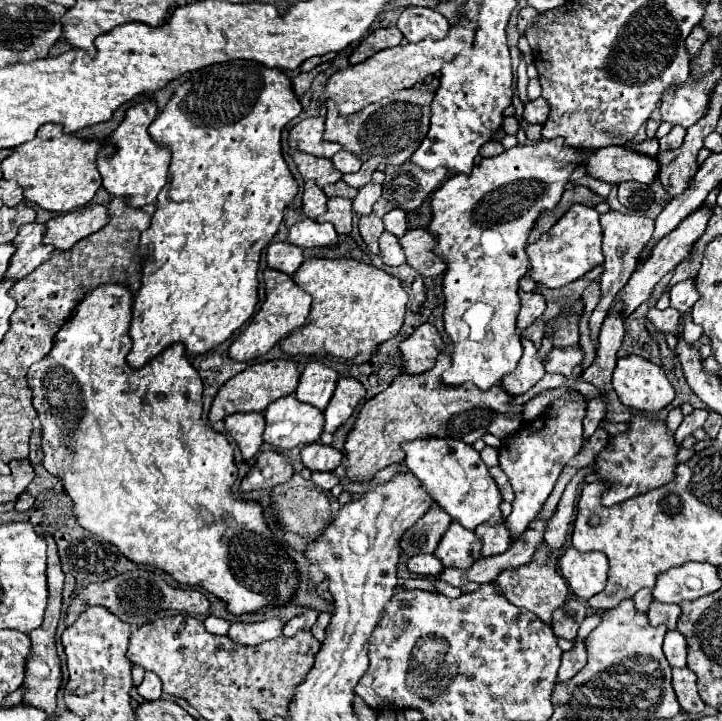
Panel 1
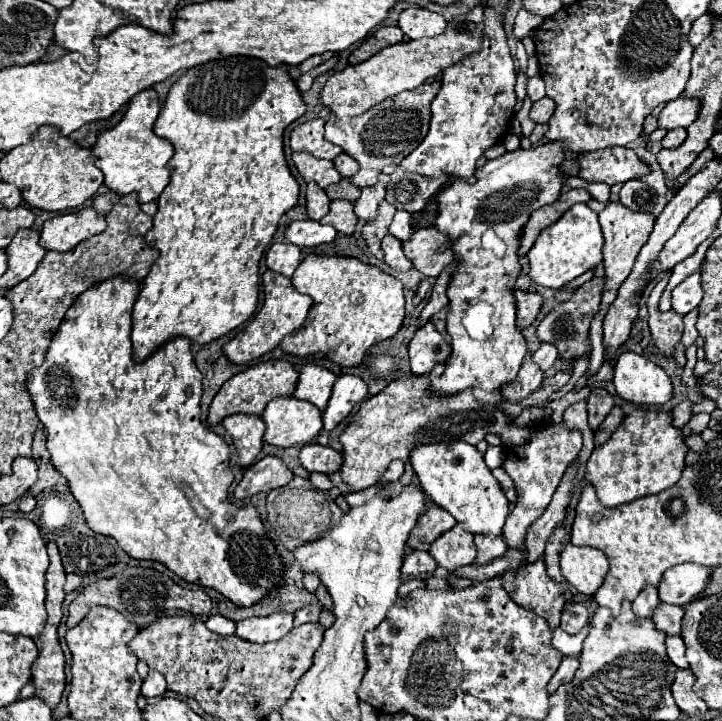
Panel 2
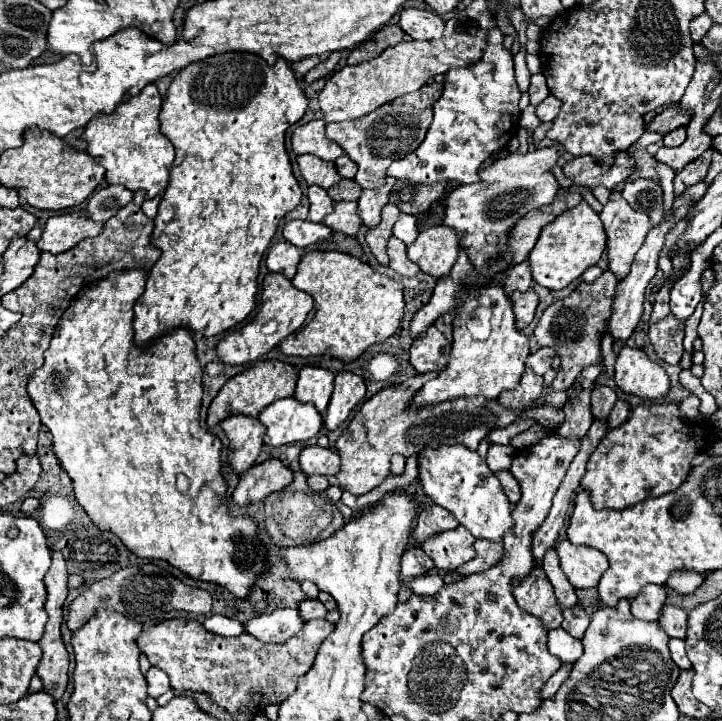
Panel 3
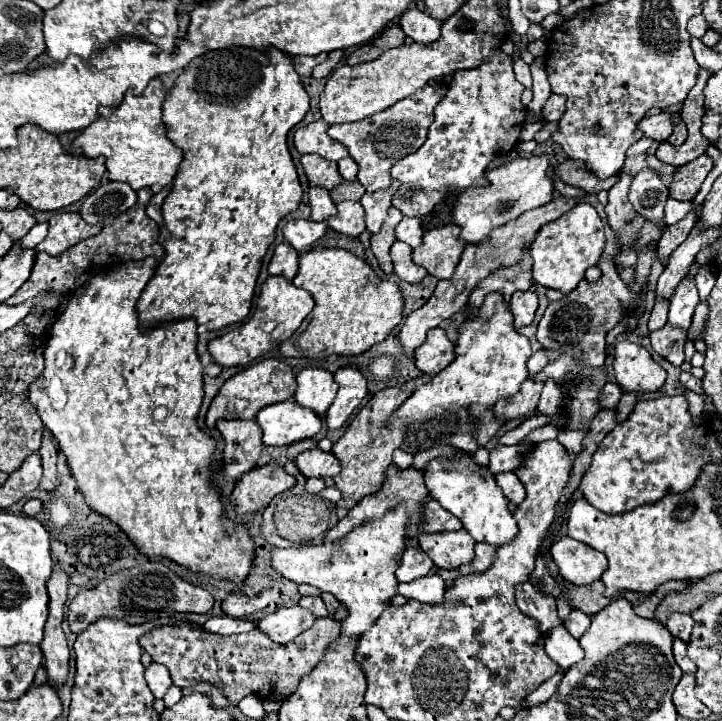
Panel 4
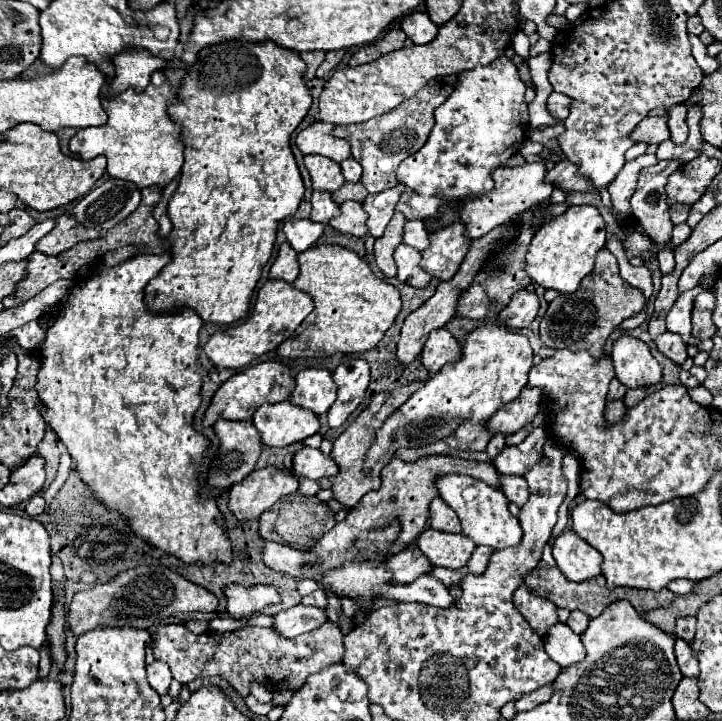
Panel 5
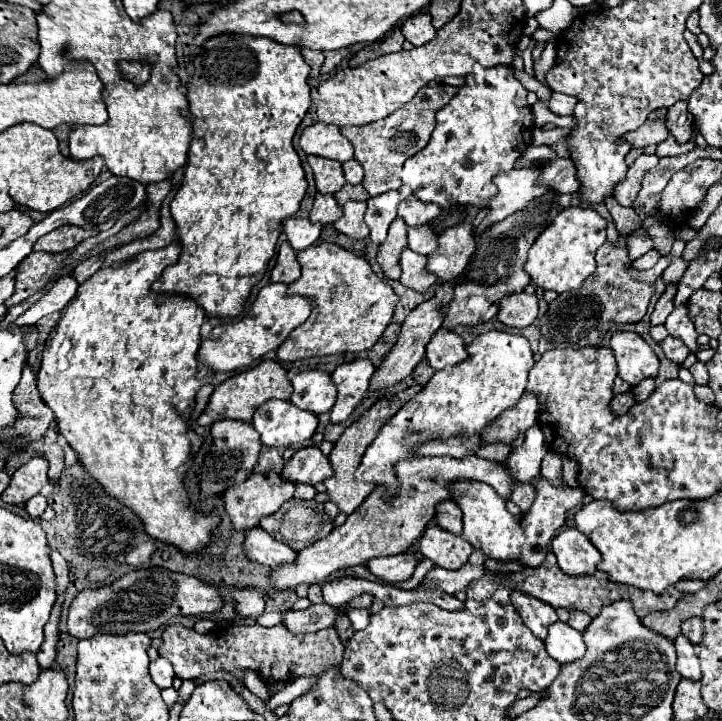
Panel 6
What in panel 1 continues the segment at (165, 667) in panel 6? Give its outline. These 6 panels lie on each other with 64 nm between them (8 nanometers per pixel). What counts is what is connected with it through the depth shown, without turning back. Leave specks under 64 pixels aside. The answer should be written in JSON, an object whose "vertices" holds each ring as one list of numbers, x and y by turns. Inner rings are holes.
{"vertices":[[146,672,142,684,140,684,136,690,138,690,138,694,140,694,144,700,156,700,156,698,160,698,160,694,162,694,160,678,158,678,156,674,152,674,152,672]]}

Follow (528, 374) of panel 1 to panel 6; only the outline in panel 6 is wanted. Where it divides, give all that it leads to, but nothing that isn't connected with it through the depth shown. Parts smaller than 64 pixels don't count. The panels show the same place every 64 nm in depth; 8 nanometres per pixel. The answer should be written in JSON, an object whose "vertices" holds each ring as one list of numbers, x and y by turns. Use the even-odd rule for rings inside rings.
{"vertices":[[524,392,524,396,518,400,516,406,504,410,492,424,488,424,488,428,482,430,482,440,486,444,490,442,506,442,512,444,512,440,518,434,524,434,530,426,536,424,540,414,540,404,536,400,536,396,532,396,530,392]]}

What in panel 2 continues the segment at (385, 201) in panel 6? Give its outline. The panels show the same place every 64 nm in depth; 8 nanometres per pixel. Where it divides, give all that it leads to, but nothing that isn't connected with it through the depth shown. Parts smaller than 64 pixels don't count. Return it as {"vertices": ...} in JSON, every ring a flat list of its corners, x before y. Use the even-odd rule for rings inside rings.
{"vertices":[[380,174,378,176,378,182,370,188,362,188,362,194,360,198,354,202,354,212,358,218,362,220,372,220,376,218,376,212,378,212,378,204,384,200,384,194,386,194,386,184,388,184,390,176,388,174]]}

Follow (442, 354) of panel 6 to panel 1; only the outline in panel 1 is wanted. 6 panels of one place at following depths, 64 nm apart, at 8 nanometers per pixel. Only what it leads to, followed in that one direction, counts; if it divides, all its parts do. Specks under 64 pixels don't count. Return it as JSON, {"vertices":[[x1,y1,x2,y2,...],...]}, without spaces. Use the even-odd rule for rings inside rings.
{"vertices":[[422,324,414,330,410,338,400,342,402,368,408,374,422,374,434,366,434,360,440,352,446,350,444,340,440,338,434,324]]}

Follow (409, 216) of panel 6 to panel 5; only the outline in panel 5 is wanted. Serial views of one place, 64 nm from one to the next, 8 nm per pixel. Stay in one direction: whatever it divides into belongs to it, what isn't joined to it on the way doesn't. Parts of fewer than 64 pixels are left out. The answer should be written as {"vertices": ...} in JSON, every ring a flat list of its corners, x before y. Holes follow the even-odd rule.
{"vertices":[[406,188,396,204,396,210,400,210,406,220,424,220,432,214,436,214,440,200,438,198,424,198,416,194,412,188]]}

